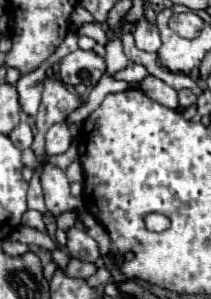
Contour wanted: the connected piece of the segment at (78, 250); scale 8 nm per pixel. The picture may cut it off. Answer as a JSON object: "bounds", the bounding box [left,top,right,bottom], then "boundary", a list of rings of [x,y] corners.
{"bounds":[68,228,100,262],"boundary":[[[70,228],[68,232],[68,252],[72,258],[78,258],[82,262],[96,262],[100,252],[98,244],[80,228]]]}

